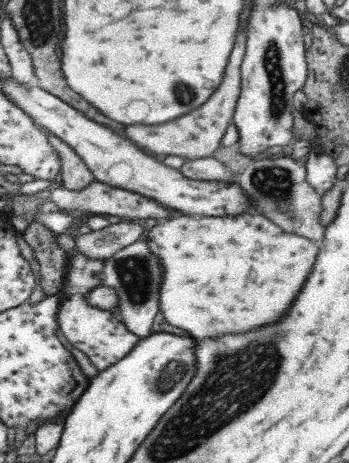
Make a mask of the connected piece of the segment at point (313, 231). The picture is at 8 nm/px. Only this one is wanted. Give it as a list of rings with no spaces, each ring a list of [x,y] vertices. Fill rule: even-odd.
[[[281,155],[253,161],[241,174],[239,182],[251,196],[258,215],[276,222],[283,230],[301,235],[315,243],[323,239],[324,226],[319,224],[321,200],[319,193],[306,181],[302,162]]]

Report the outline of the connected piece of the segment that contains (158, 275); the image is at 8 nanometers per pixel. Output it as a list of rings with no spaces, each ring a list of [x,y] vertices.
[[[141,240],[133,245],[117,251],[105,262],[105,269],[101,271],[102,284],[116,290],[120,300],[120,314],[126,327],[141,339],[149,338],[154,333],[155,316],[161,311],[159,294],[163,284],[163,264],[159,257],[152,253],[146,240]]]

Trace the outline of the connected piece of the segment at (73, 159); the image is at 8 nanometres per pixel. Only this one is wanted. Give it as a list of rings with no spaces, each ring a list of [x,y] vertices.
[[[47,131],[47,133],[50,143],[58,150],[59,156],[62,158],[62,186],[69,190],[80,191],[93,185],[97,181],[96,176],[86,162],[56,134],[51,131]]]

